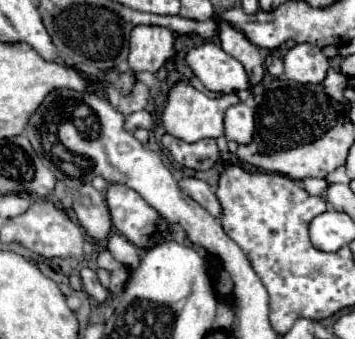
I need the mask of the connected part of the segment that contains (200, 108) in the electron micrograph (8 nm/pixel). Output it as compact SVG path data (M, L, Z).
M178 81L166 95L164 109L162 109L162 125L164 125L166 133L170 133L186 143L196 143L206 137L216 139L224 133L224 123L222 123L224 111L234 103L238 103L238 97L234 93L228 93L220 99L210 99L204 93L196 91L188 81Z

